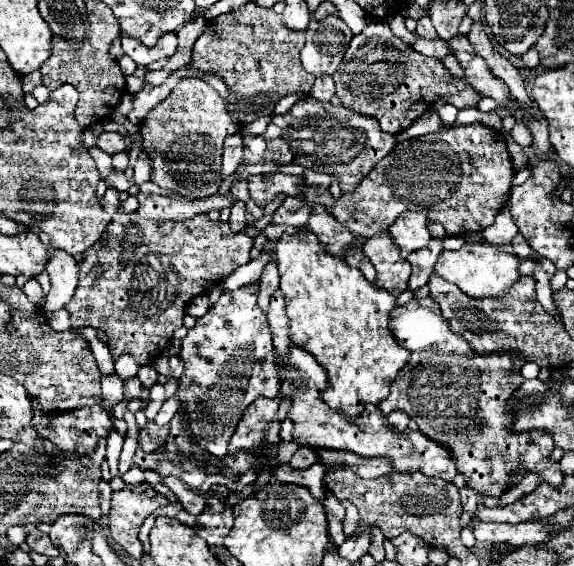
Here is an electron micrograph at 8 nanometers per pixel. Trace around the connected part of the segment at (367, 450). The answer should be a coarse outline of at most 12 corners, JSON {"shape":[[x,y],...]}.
{"shape":[[292,346],[280,396],[294,442],[388,458],[394,472],[456,476],[450,448],[418,430],[372,432],[332,410],[328,372]]}

